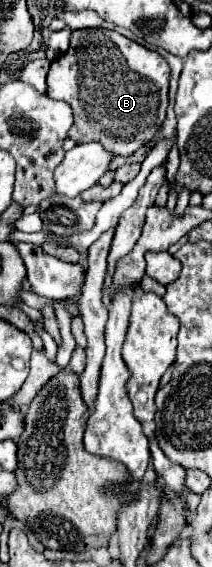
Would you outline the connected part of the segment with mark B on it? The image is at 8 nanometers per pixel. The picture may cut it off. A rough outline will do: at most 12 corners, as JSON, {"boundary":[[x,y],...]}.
{"boundary":[[73,30],[49,98],[69,138],[129,156],[165,120],[169,64],[115,30]]}

